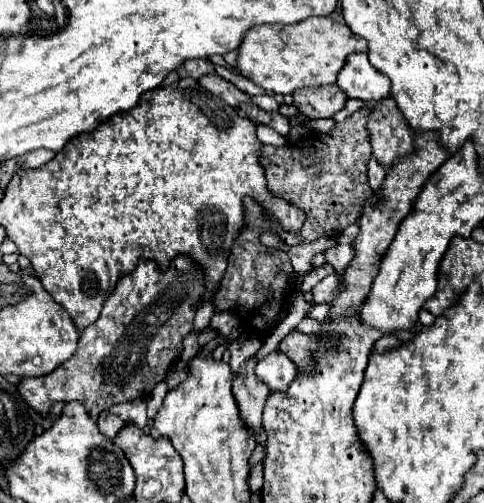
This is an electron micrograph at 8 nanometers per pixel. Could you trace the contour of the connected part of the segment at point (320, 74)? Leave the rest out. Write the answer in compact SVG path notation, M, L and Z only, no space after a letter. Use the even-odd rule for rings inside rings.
M310 17L294 25L260 25L250 29L244 35L244 41L238 49L238 71L254 81L258 87L266 89L268 93L280 93L280 95L290 95L296 89L302 87L318 87L318 85L328 85L336 83L340 69L346 63L346 57L352 53L366 53L368 51L368 41L362 37L356 37L346 25L332 21L330 17Z

